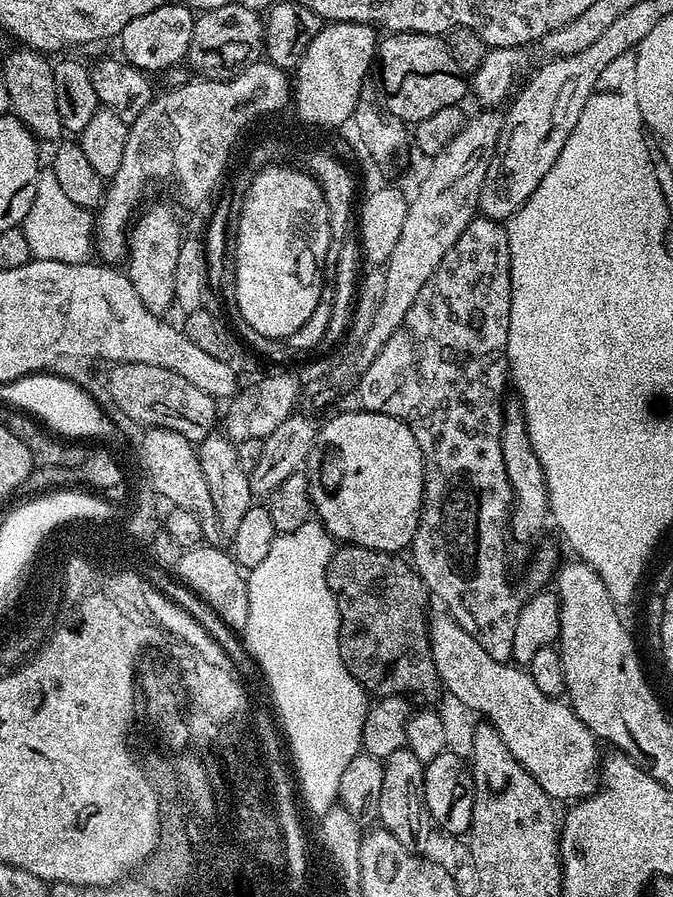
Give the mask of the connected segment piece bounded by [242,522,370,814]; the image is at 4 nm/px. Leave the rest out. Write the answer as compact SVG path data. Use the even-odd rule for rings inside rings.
M319 522L309 523L303 528L293 532L282 532L276 535L274 542L270 546L270 551L258 566L254 566L247 573L248 593L250 594L250 618L246 618L246 626L242 630L242 639L249 656L256 664L264 663L264 672L262 676L268 680L273 691L273 700L280 700L280 712L282 713L282 722L288 724L288 737L290 746L296 748L296 760L298 770L304 775L304 792L306 793L307 804L312 804L308 810L312 814L323 813L334 804L334 794L338 790L338 782L346 766L355 756L362 752L362 726L366 722L366 714L370 707L369 693L364 691L364 687L359 684L354 677L346 670L346 666L340 657L340 615L336 609L336 599L332 597L332 592L328 588L328 560L332 557L334 551L334 541L330 533L324 529L323 524Z

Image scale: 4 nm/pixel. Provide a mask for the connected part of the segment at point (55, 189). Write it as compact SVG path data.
M51 170L41 171L34 190L34 202L22 225L31 255L37 260L87 264L94 256L94 216L91 211L78 206L62 191L58 178Z

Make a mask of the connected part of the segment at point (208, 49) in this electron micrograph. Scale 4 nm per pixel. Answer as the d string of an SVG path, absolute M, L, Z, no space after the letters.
M233 3L230 6L209 8L196 16L186 64L193 73L208 78L213 75L212 60L220 68L241 70L261 59L263 51L264 16L255 8Z

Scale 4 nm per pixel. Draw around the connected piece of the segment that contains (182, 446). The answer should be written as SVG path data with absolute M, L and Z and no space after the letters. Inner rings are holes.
M150 428L143 433L148 466L155 476L157 488L168 493L169 505L185 508L202 522L202 534L207 543L216 546L221 543L222 533L218 526L218 518L214 514L214 502L210 499L210 490L206 486L206 478L202 474L200 454L197 445L169 428Z

